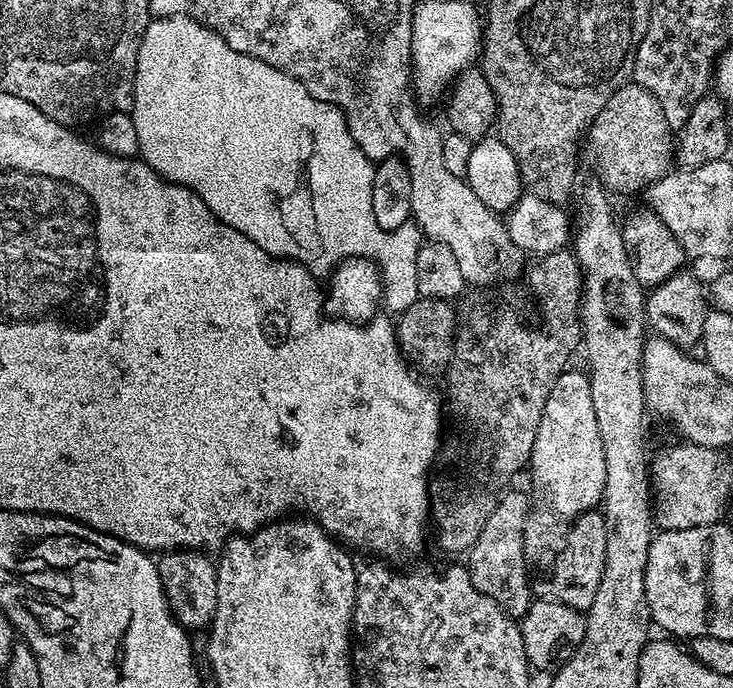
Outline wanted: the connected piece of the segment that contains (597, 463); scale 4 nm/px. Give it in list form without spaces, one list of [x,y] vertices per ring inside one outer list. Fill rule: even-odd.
[[[565,370],[554,382],[550,398],[546,398],[546,410],[542,410],[542,422],[538,422],[538,438],[534,438],[534,450],[530,461],[532,480],[540,484],[548,504],[560,516],[575,518],[584,512],[601,507],[606,486],[606,454],[602,454],[602,434],[598,430],[598,418],[594,418],[594,398],[590,394],[587,371]]]

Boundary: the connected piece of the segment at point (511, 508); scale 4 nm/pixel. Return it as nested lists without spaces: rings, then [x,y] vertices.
[[[506,493],[501,500],[497,499],[493,503],[486,518],[486,526],[482,526],[482,534],[478,534],[478,542],[474,542],[474,546],[466,553],[470,582],[474,582],[474,586],[486,594],[486,598],[494,598],[500,609],[513,618],[523,618],[534,599],[532,584],[528,581],[530,563],[523,550],[523,528],[529,519],[527,494]]]

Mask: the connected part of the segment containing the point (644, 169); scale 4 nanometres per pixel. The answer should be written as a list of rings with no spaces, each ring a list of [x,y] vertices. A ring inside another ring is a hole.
[[[629,82],[612,95],[610,102],[592,120],[592,127],[586,133],[587,143],[592,143],[592,156],[596,159],[596,172],[599,183],[609,193],[640,192],[643,193],[655,180],[667,176],[674,164],[674,132],[668,127],[666,114],[658,106],[658,98],[650,94],[641,84]]]

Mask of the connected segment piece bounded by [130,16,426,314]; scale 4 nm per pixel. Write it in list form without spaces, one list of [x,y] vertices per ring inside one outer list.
[[[161,16],[149,19],[146,30],[142,34],[142,43],[138,46],[136,81],[132,91],[130,115],[134,122],[134,130],[138,130],[139,159],[149,164],[168,183],[181,184],[183,188],[192,189],[198,194],[198,198],[202,198],[205,206],[216,215],[217,220],[238,230],[238,234],[246,234],[246,238],[262,246],[266,254],[276,256],[279,260],[295,260],[296,263],[303,264],[317,278],[323,277],[323,272],[331,273],[336,265],[344,260],[353,258],[371,260],[380,269],[384,285],[382,304],[385,309],[389,308],[387,309],[389,313],[405,312],[410,306],[414,306],[416,300],[421,299],[418,294],[416,263],[420,245],[426,240],[424,233],[420,231],[420,227],[415,222],[409,222],[391,230],[385,230],[378,223],[372,205],[372,187],[376,173],[374,162],[366,158],[358,142],[354,142],[344,113],[332,104],[316,100],[308,93],[301,80],[295,80],[290,74],[277,68],[271,68],[269,64],[258,58],[250,58],[238,54],[238,50],[230,50],[228,43],[218,33],[210,30],[204,24],[197,23],[196,20],[189,19],[188,16]]]

